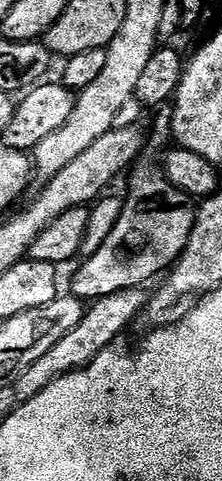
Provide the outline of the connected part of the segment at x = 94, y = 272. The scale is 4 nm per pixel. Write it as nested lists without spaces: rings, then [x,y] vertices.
[[[163,174],[136,176],[126,200],[129,205],[118,218],[118,226],[110,230],[110,238],[72,276],[71,295],[91,302],[118,290],[147,285],[156,275],[167,273],[188,246],[194,230],[196,208],[185,192],[178,190]]]

